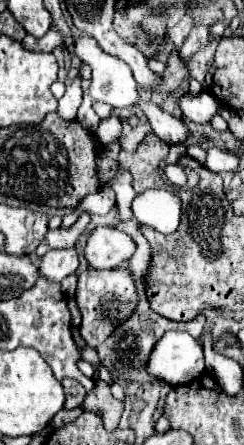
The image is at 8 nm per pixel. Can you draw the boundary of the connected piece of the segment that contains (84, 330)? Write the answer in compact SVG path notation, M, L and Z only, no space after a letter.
M88 268L78 276L78 288L76 288L76 302L82 312L82 324L80 324L80 336L86 340L88 346L96 348L110 336L110 332L134 312L134 306L138 306L138 296L134 282L130 278L130 272L126 268L116 270L94 270Z

